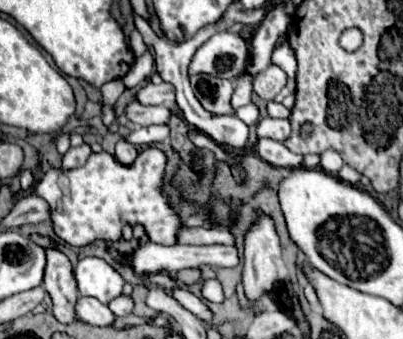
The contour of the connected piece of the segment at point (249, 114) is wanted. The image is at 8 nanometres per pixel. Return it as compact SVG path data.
M245 105L245 107L239 107L239 109L235 111L235 115L237 115L241 121L245 121L247 125L253 125L253 123L257 123L259 111L257 111L255 105Z

